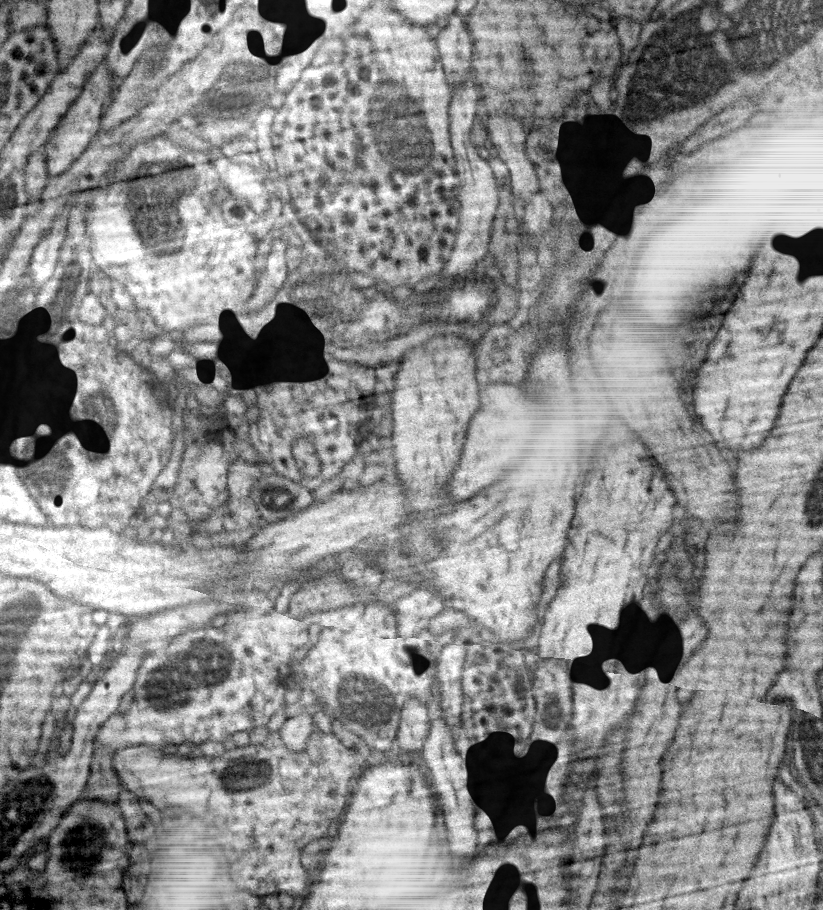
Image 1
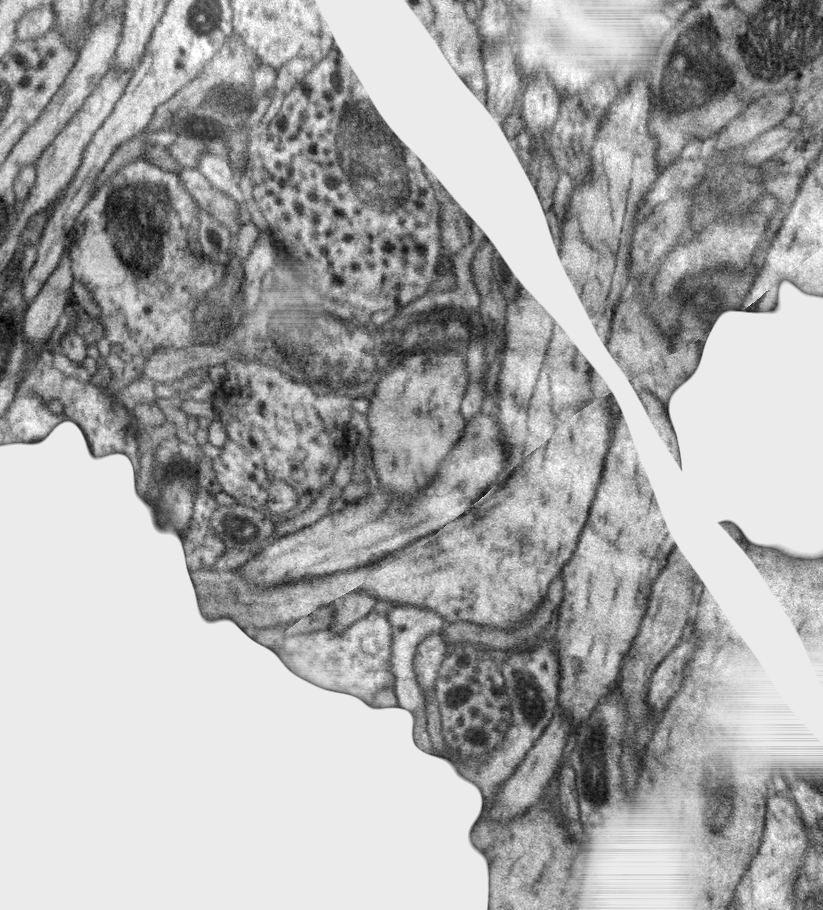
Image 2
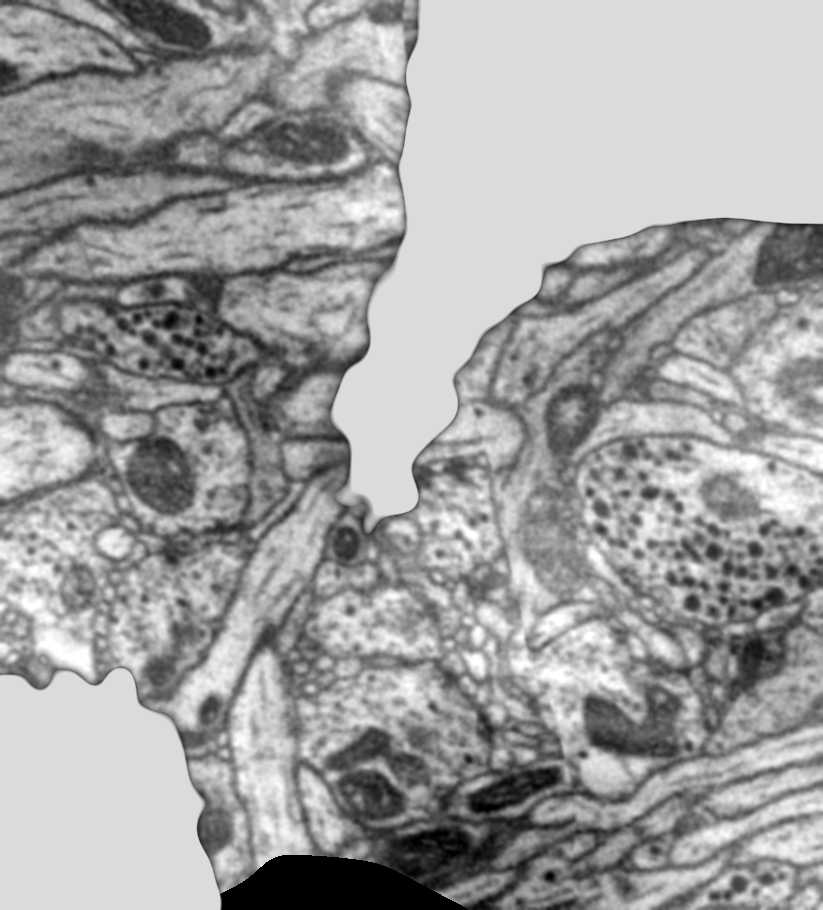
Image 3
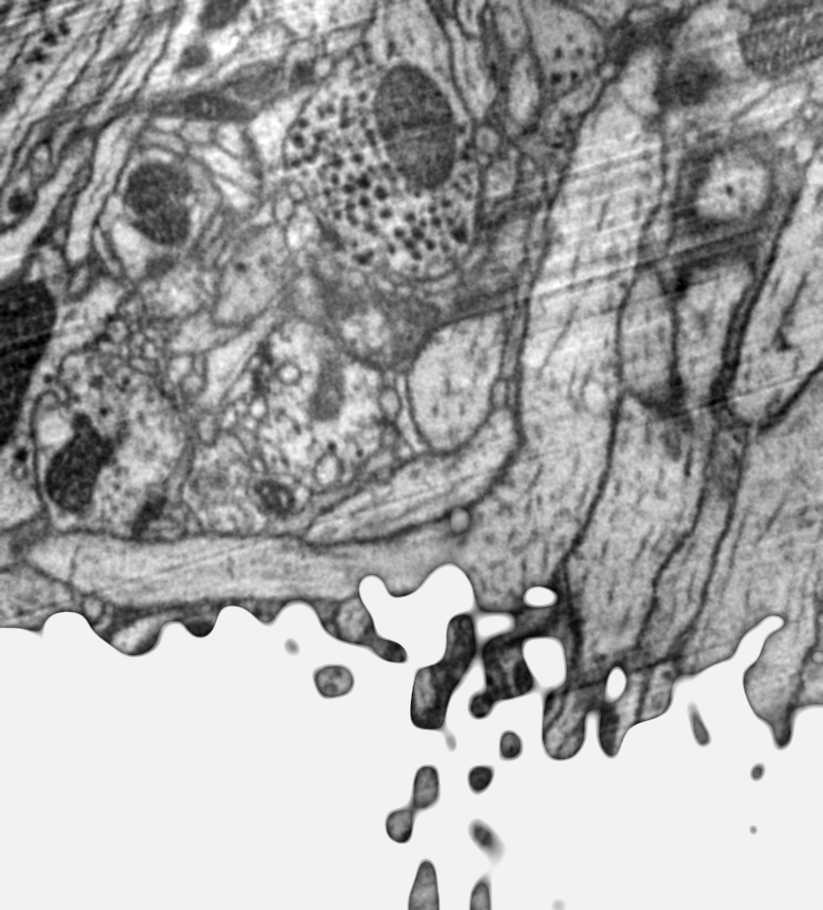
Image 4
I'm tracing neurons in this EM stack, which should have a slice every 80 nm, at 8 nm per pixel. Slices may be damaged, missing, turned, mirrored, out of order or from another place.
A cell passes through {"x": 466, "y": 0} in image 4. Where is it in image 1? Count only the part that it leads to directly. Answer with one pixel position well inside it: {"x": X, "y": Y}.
{"x": 454, "y": 44}

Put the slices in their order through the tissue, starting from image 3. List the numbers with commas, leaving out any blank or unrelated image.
3, 1, 2, 4

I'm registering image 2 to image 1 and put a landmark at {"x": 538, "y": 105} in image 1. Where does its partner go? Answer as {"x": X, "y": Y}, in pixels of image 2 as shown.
{"x": 571, "y": 98}

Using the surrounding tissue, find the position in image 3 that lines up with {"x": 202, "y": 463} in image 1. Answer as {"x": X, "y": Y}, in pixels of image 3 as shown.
{"x": 378, "y": 628}

